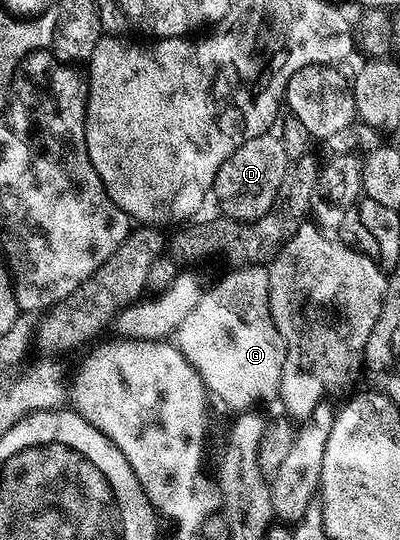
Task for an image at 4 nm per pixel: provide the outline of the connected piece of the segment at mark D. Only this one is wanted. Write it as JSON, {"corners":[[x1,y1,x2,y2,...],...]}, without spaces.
{"corners":[[275,133,259,134,254,136,254,140,246,140,246,144,242,144,242,148,238,148,238,152,218,168,211,193,214,198,216,194,219,213,238,222,253,222,266,216,278,196,278,188,282,188,289,165,286,148,282,148,282,140]]}

